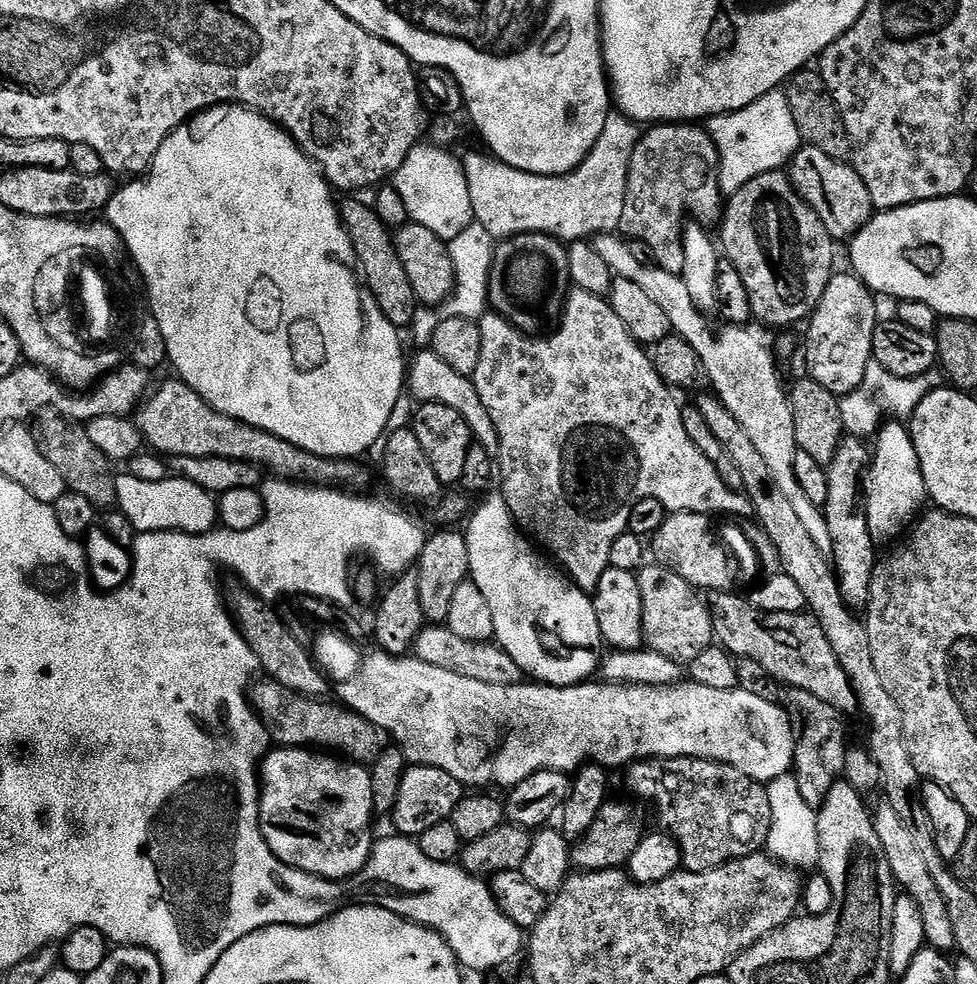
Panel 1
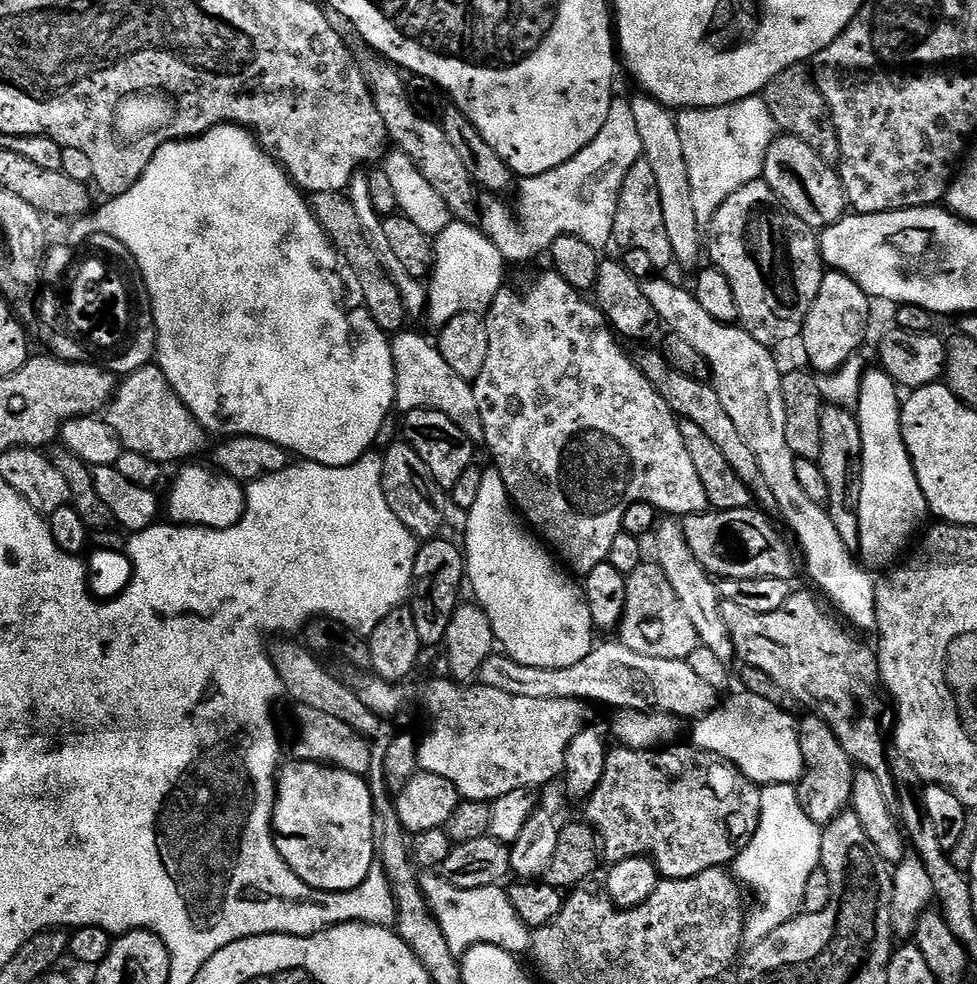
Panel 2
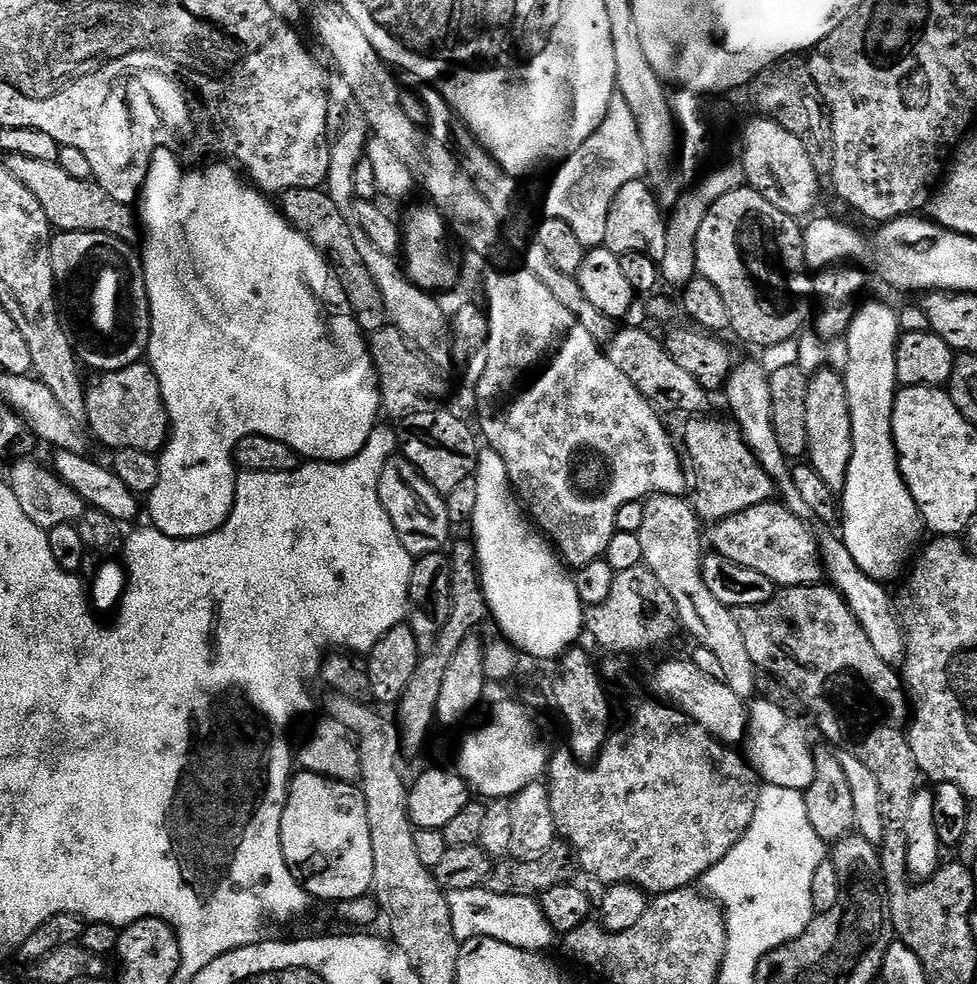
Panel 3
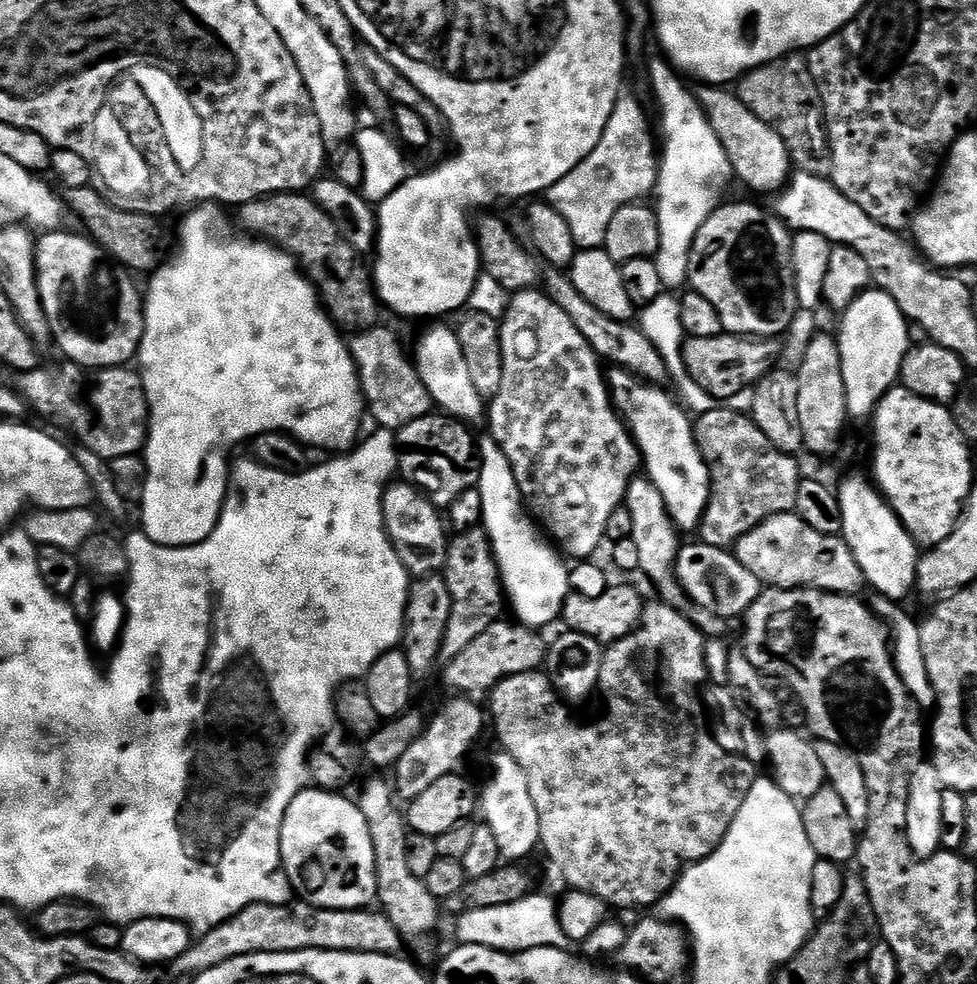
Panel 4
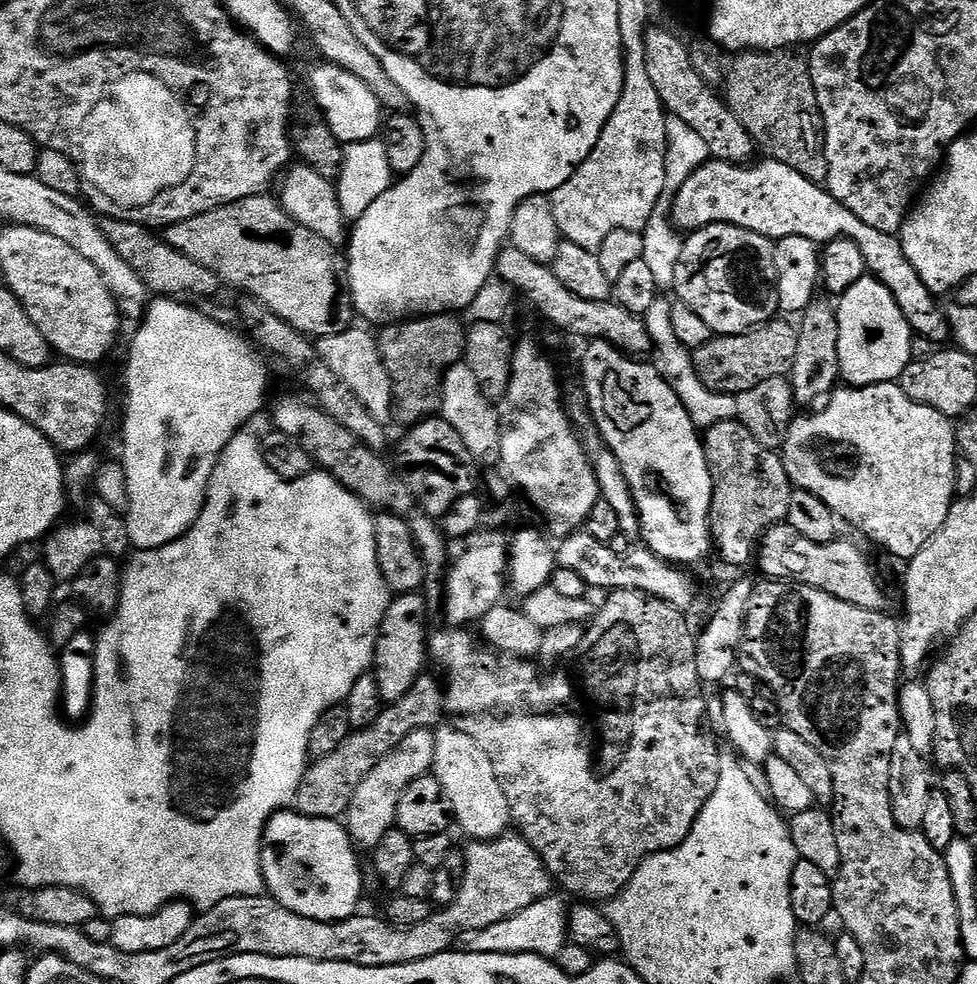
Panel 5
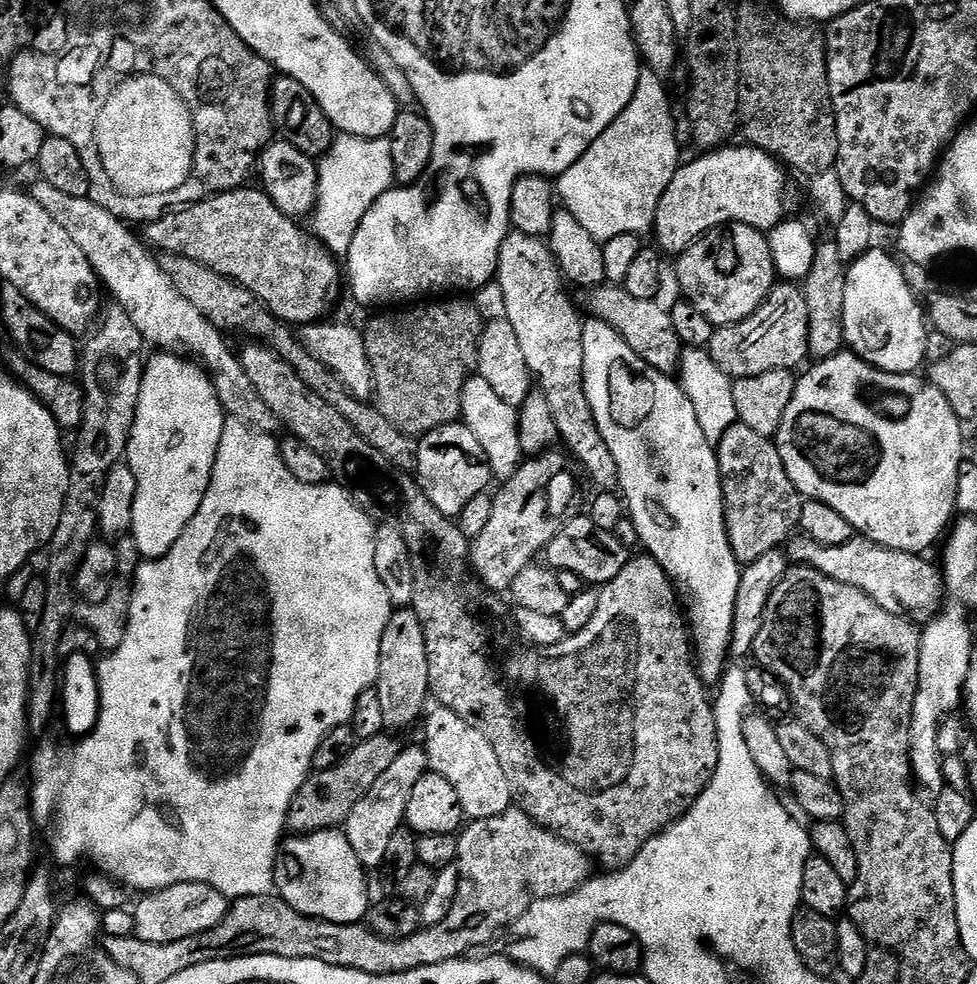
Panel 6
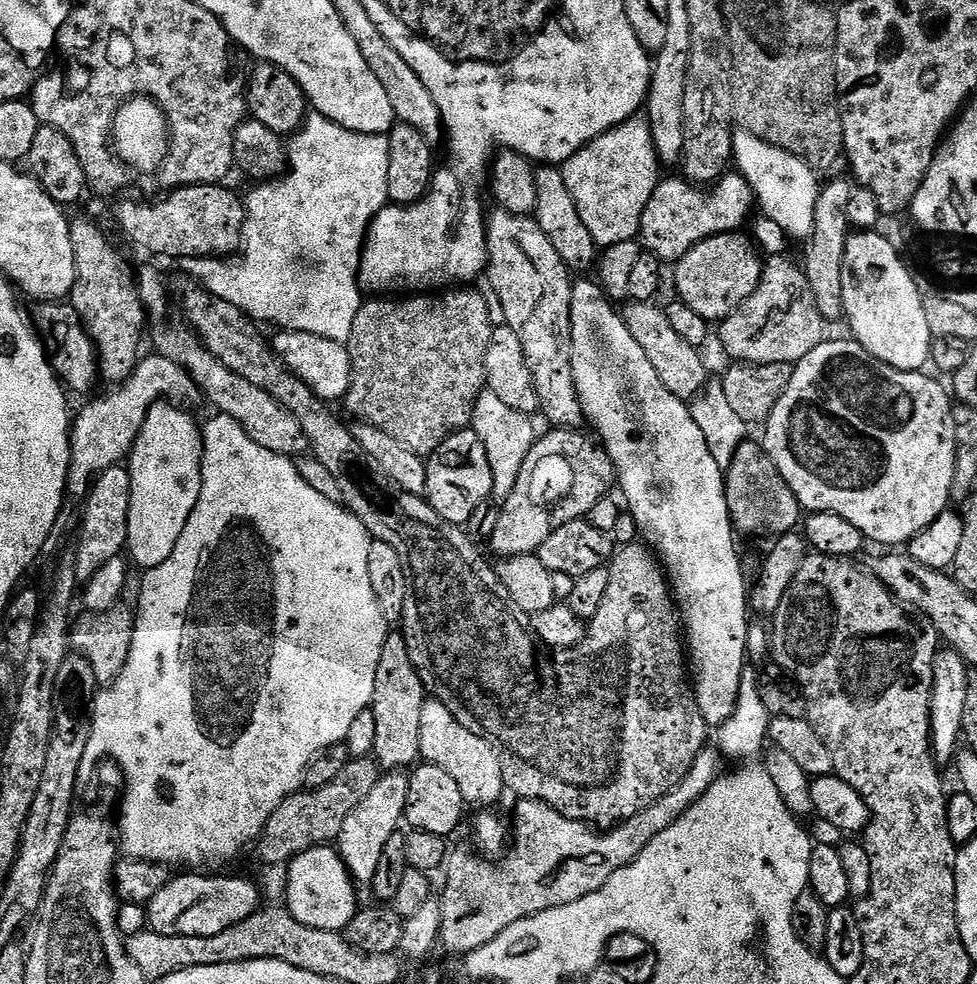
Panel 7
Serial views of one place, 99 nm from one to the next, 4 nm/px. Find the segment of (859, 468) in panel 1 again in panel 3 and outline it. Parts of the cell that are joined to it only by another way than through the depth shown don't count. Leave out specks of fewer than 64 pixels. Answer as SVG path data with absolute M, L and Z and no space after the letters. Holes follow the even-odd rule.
M821 370L808 381L806 396L806 430L808 434L807 463L812 465L826 486L840 494L846 486L847 470L853 453L853 427L850 403L847 401L844 377L836 370Z

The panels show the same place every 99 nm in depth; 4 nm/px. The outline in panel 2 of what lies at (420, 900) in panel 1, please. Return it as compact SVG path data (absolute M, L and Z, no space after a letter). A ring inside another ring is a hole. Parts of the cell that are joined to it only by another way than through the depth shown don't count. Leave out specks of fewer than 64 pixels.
M424 874L420 876L420 889L428 899L430 910L438 926L442 926L446 943L456 957L463 957L464 953L479 944L493 944L513 954L529 951L532 932L522 922L522 918L518 918L503 887L462 890L439 874Z

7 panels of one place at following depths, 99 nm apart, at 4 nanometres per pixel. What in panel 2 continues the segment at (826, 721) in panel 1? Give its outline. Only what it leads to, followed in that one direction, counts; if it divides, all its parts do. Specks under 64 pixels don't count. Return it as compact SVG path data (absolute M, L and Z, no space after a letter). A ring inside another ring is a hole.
M823 722L816 723L813 728L799 729L804 776L795 787L798 799L810 821L819 826L827 826L830 822L834 822L834 818L849 811L857 769L846 754L846 750L842 748L842 742L838 742L834 730Z

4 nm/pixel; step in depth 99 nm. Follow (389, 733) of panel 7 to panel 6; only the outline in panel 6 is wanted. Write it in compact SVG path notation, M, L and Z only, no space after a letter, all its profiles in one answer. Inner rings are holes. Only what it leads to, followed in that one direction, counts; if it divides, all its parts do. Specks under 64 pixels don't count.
M404 606L393 611L383 634L380 635L380 661L374 681L374 692L375 688L376 700L380 703L380 716L392 730L414 723L419 718L420 711L421 716L425 711L424 703L430 700L424 627L411 607Z

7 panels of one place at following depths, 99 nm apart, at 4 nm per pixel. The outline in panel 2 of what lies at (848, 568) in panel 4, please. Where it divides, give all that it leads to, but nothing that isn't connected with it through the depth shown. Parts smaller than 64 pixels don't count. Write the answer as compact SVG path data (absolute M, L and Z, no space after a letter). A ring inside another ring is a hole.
M759 507L742 510L705 510L682 520L686 542L694 556L713 578L729 580L757 580L758 578L778 578L789 582L795 581L798 552L793 541L783 536L772 525L767 511Z

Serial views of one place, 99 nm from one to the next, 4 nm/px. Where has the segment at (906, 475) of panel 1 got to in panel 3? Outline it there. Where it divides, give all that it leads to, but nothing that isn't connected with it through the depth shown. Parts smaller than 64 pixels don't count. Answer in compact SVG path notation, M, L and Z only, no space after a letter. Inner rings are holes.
M868 304L864 308L863 305L848 328L848 362L842 370L854 445L846 486L840 494L840 538L860 570L883 584L907 567L910 554L924 535L921 512L901 476L893 436L893 404L898 391L896 347L901 335L900 317L895 307Z

